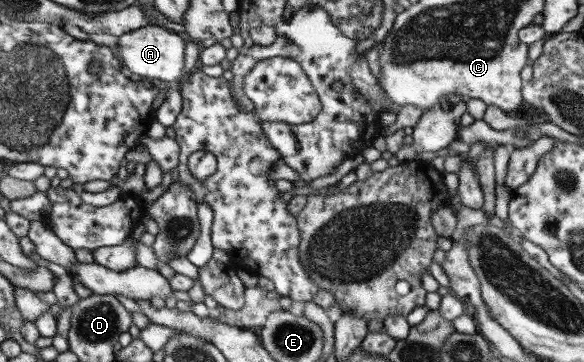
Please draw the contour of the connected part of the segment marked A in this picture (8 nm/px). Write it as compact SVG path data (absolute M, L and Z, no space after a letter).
M152 25L140 28L136 32L124 34L118 40L117 45L121 50L123 64L131 72L138 74L142 79L149 79L155 83L169 83L170 81L187 78L186 75L182 75L184 66L186 66L186 62L184 62L186 60L184 58L185 39L186 36L182 34L173 33L164 27Z

